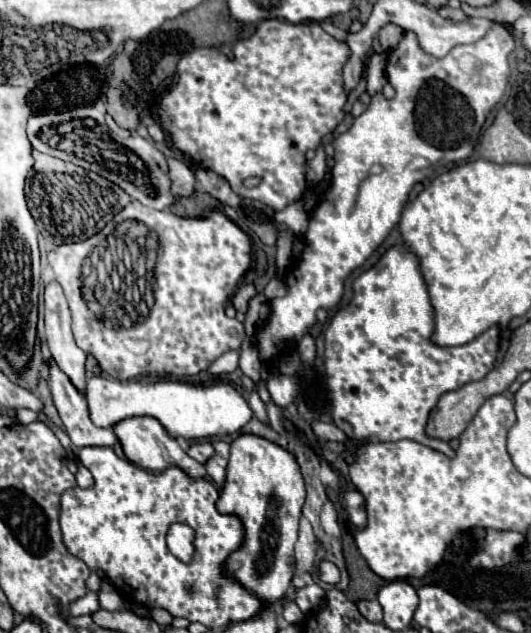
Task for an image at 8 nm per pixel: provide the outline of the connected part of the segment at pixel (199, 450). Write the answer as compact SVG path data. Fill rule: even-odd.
M207 440L193 442L193 444L189 446L187 454L189 454L191 458L195 458L197 462L205 464L205 462L207 462L207 458L211 458L211 454L213 454L213 446L211 446L211 442L207 442Z

